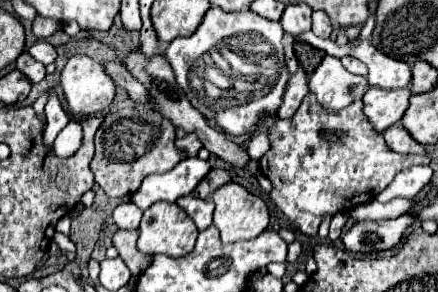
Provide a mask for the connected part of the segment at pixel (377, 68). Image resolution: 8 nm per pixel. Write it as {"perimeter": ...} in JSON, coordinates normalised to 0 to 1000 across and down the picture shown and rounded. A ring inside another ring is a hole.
{"perimeter":[[[689,110],[689,116],[676,116],[671,137],[699,144],[712,164],[740,171],[744,185],[767,199],[785,199],[785,192],[817,199],[840,226],[840,281],[863,301],[932,301],[932,281],[941,267],[936,226],[927,212],[881,192],[877,178],[854,164],[840,130],[799,137],[795,151],[772,158],[753,130],[726,130],[717,110]]]}

